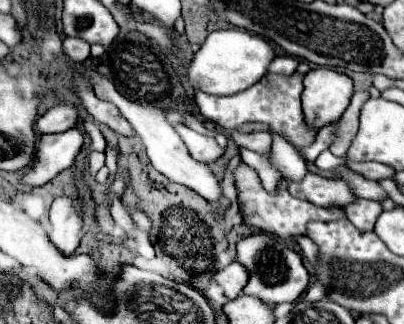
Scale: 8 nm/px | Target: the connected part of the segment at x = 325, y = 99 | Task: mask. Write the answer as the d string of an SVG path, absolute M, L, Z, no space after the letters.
M313 69L305 75L305 91L301 95L303 101L303 113L311 127L325 127L333 121L337 121L353 97L353 81L345 73L339 73L335 69Z

